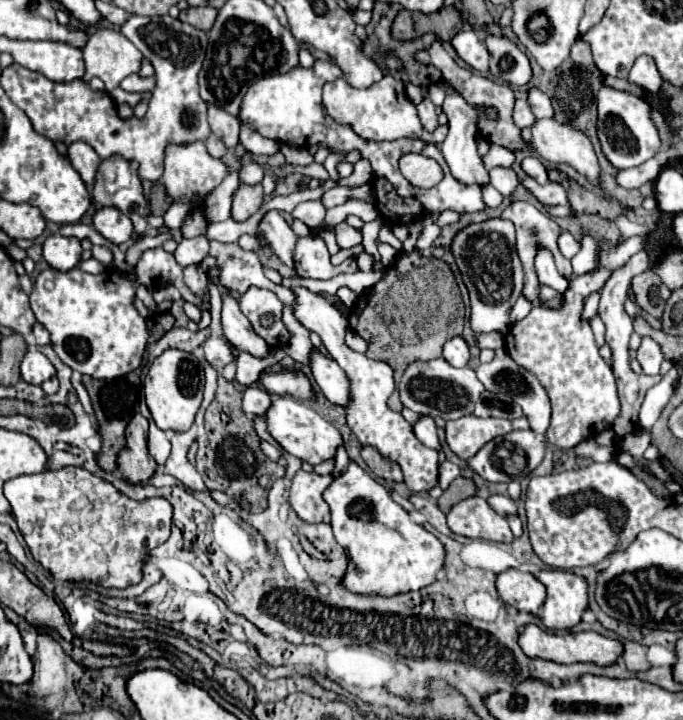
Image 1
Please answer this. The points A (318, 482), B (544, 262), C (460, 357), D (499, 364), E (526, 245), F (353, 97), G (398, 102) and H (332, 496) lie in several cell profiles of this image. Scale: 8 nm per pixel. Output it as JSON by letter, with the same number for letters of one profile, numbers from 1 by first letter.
{"A":1,"B":2,"C":3,"D":4,"E":5,"F":6,"G":6,"H":7}

